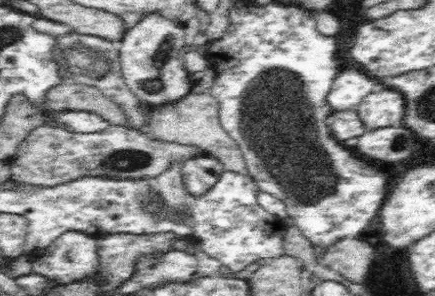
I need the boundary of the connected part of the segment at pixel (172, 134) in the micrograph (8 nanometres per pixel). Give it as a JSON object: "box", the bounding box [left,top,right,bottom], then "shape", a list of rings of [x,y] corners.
{"box":[136,88,238,160],"shape":[[[211,88],[200,93],[190,92],[180,100],[172,102],[162,104],[142,102],[139,111],[146,117],[146,122],[142,126],[138,126],[136,130],[164,142],[198,146],[216,159],[222,156],[226,160],[228,158],[228,151],[226,150],[238,148],[238,144],[222,126],[219,117],[220,107],[220,101],[216,95],[211,93]]]}

